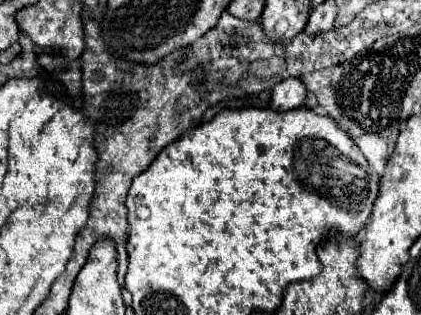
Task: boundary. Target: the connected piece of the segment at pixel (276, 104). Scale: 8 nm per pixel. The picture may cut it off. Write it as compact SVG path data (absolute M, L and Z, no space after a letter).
M286 78L272 88L270 108L276 112L288 112L300 108L304 104L304 98L306 98L304 84L296 78Z

